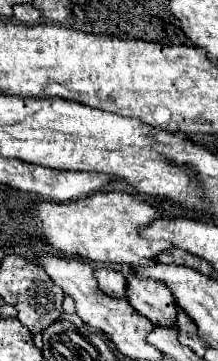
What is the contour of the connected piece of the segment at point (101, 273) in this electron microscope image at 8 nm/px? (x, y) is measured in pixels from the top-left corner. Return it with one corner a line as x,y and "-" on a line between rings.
97,267
95,269
95,279
99,289
117,299
125,299
125,277
121,271
113,271
111,267

